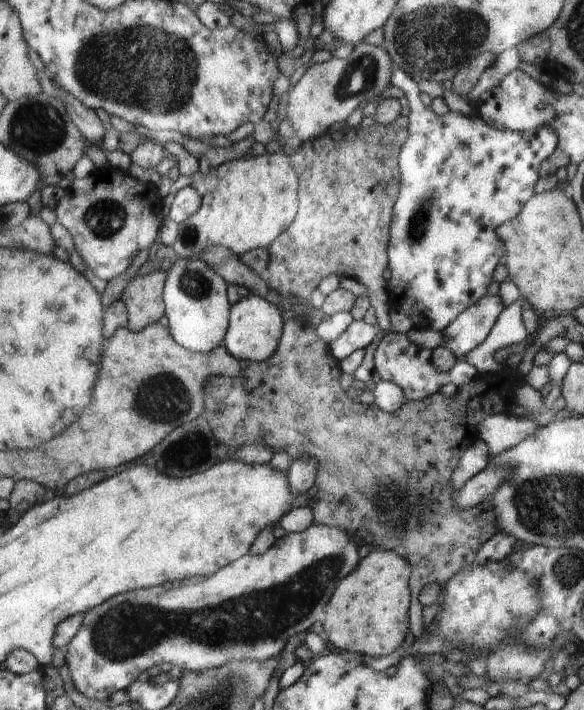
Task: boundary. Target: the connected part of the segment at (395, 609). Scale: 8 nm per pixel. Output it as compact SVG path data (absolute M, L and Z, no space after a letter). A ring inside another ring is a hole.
M377 549L367 554L351 574L344 577L340 588L335 588L327 619L322 621L326 639L350 654L385 657L402 646L408 634L410 566L398 553Z

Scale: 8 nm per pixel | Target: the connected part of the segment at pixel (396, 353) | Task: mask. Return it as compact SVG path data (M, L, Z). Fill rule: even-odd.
M406 333L385 334L374 355L376 379L397 384L403 390L406 399L410 401L421 401L440 392L444 384L452 382L459 387L477 373L477 370L462 358L458 359L448 372L437 371L432 362L432 351L410 341Z

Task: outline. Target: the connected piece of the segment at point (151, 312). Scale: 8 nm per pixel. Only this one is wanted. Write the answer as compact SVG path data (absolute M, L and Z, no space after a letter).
M154 271L136 275L123 290L121 299L127 308L126 328L132 332L142 331L152 322L164 316L162 288L166 286L167 273Z

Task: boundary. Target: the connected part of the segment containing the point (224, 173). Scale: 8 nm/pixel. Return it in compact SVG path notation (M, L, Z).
M286 154L246 155L223 162L219 167L214 168L212 173L218 177L218 186L202 196L200 208L193 215L178 223L178 236L172 248L180 259L194 259L208 247L218 245L231 249L240 257L245 252L269 247L274 242L274 238L294 222L299 205L296 194L298 178Z

